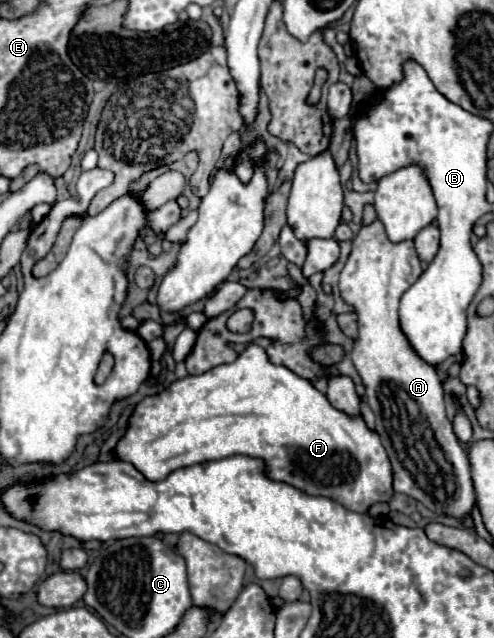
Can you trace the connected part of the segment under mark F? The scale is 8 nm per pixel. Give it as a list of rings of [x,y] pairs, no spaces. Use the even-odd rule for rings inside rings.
[[[249,344],[231,364],[221,364],[205,374],[175,380],[161,394],[141,400],[135,406],[135,414],[129,418],[127,434],[119,440],[115,454],[137,466],[137,470],[153,482],[181,466],[193,466],[197,462],[221,460],[237,454],[263,458],[267,462],[267,474],[273,480],[287,482],[311,496],[329,496],[353,512],[367,512],[377,502],[391,502],[395,494],[391,462],[375,430],[367,428],[361,416],[349,416],[333,408],[325,394],[309,380],[293,374],[285,366],[271,364],[265,350],[257,344]]]

